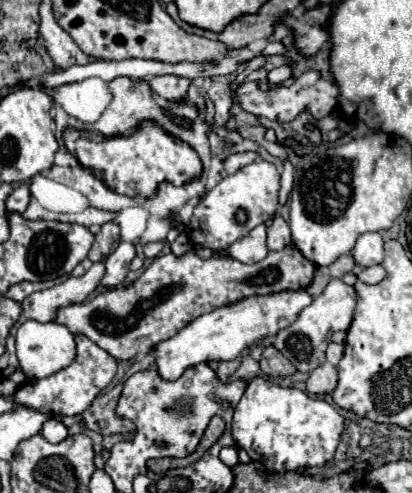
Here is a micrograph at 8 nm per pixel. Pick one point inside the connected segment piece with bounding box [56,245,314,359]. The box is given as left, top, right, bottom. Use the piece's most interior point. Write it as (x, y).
(173, 291)

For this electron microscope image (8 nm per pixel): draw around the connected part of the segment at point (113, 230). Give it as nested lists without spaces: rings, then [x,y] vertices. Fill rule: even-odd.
[[[106,223],[102,225],[102,229],[96,233],[94,237],[94,243],[92,243],[92,249],[88,253],[88,259],[90,261],[104,261],[112,249],[116,249],[116,245],[120,243],[120,229],[116,223]]]

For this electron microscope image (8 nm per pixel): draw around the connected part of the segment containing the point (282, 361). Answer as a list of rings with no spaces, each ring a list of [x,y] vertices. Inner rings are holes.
[[[266,347],[262,351],[260,369],[268,377],[286,377],[286,375],[294,375],[296,373],[294,365],[284,355],[280,355],[274,347]]]

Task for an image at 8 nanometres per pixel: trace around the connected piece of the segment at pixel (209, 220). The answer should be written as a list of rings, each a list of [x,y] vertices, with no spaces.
[[[254,161],[234,175],[224,177],[214,189],[210,189],[194,207],[194,219],[198,221],[198,239],[192,239],[196,245],[224,249],[232,241],[244,237],[250,229],[260,223],[266,223],[274,217],[278,209],[278,189],[280,173],[270,161]]]

